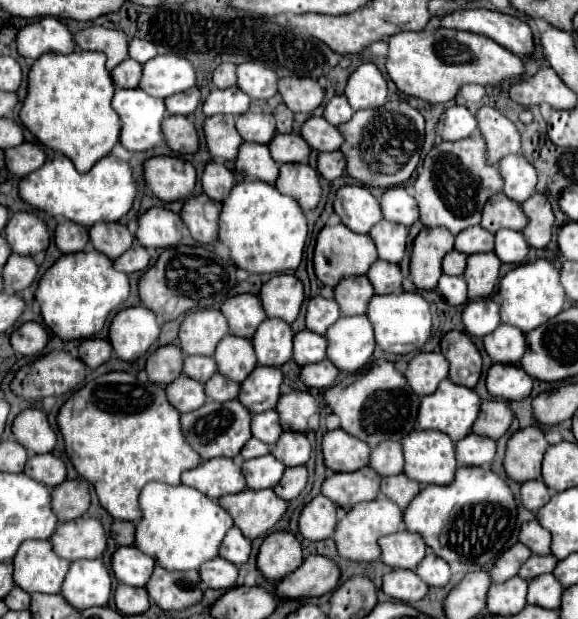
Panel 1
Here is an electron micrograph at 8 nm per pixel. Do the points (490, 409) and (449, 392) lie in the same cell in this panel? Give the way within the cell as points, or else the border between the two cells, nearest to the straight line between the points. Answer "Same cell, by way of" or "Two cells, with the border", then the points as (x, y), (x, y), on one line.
Two cells, with the border (472, 433), (473, 424), (475, 424), (477, 418), (479, 417), (482, 401)

